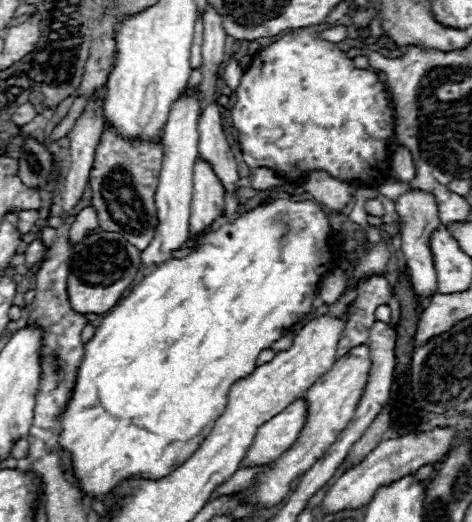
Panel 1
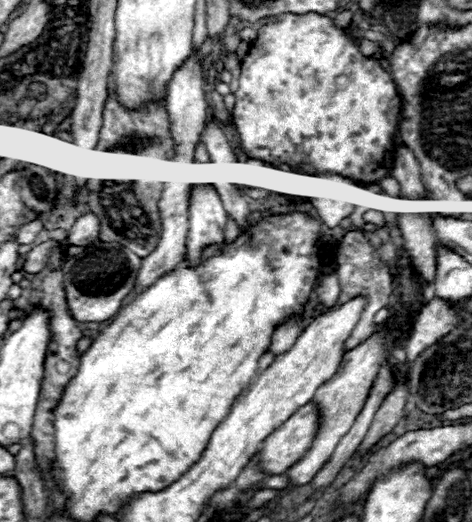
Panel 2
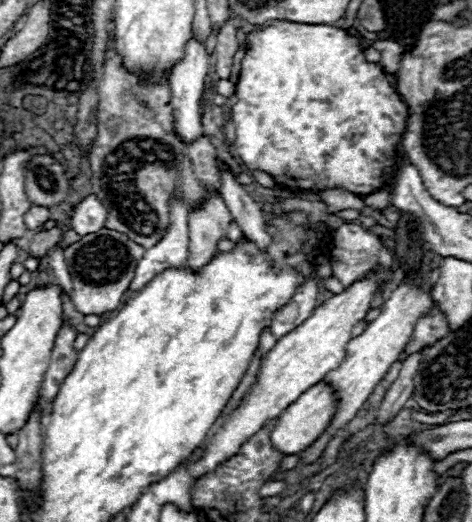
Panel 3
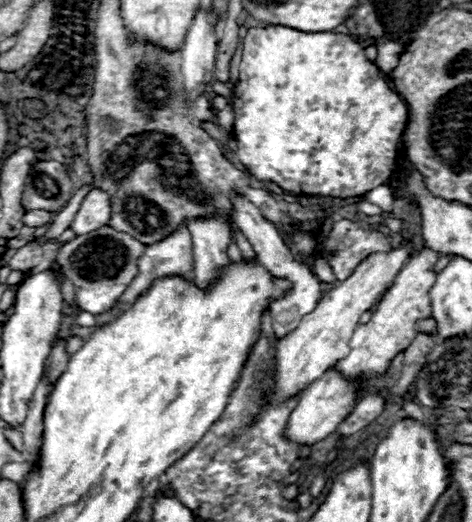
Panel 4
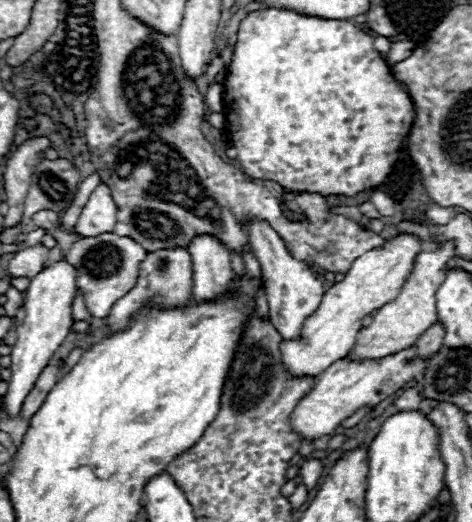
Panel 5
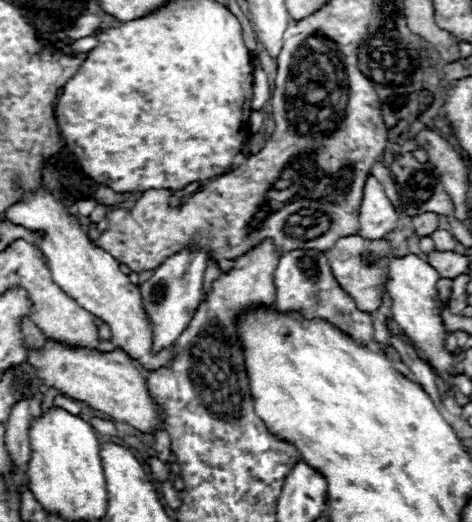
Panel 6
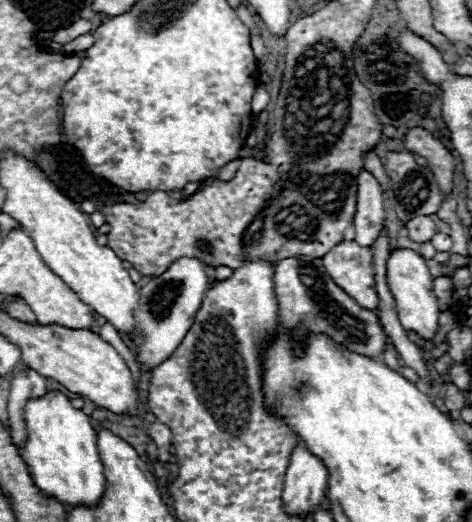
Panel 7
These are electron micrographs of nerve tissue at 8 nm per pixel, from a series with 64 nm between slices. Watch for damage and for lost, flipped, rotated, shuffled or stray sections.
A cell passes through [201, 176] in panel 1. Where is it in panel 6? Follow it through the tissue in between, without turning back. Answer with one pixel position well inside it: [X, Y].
[232, 470]

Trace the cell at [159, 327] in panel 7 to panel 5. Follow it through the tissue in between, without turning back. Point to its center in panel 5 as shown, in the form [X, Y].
[293, 292]

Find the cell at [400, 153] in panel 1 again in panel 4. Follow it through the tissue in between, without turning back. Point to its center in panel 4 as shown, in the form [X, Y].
[447, 227]

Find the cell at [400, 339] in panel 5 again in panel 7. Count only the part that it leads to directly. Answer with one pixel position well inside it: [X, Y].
[16, 267]

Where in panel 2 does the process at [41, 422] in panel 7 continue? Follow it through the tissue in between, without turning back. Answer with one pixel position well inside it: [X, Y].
[394, 511]

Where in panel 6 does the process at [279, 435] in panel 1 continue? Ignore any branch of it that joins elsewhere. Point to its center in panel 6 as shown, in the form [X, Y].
[107, 381]

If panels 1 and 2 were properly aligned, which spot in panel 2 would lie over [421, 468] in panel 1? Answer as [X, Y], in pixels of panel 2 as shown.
[421, 470]

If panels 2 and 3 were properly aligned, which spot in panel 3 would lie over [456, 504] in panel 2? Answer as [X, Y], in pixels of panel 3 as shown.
[456, 502]

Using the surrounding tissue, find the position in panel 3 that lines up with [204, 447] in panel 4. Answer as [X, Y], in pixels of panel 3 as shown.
[205, 448]

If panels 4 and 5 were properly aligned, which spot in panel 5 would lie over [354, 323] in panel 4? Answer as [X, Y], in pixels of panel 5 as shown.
[356, 324]

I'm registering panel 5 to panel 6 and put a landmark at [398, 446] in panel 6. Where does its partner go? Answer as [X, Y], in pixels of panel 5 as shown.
[74, 447]

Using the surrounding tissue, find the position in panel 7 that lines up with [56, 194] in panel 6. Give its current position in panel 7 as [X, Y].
[57, 193]

